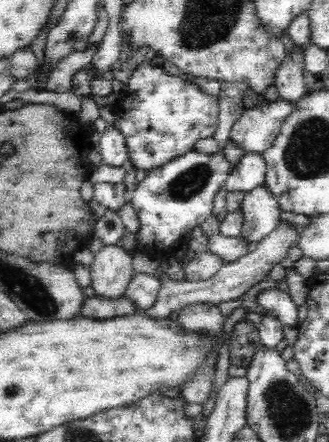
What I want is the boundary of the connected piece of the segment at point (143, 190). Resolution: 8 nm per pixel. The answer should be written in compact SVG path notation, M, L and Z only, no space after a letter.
M195 149L157 168L137 184L131 206L139 217L141 229L133 237L138 240L136 252L163 258L172 254L176 240L190 229L200 226L213 213L213 201L218 187L227 178L230 163L220 152L200 153Z

